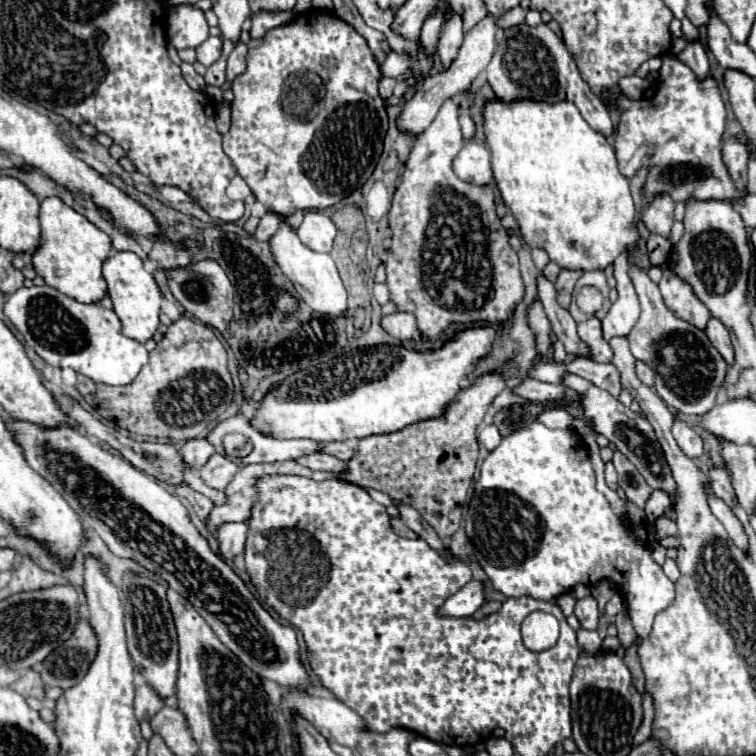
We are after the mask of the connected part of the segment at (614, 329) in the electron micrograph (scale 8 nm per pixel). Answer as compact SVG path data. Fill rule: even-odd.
M615 260L615 280L617 280L617 300L611 304L611 310L603 318L603 336L605 340L625 336L633 330L639 320L641 308L635 288L627 276L629 260Z

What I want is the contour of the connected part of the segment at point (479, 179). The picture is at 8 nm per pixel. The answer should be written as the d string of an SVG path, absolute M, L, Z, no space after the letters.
M467 140L461 152L453 160L453 172L465 182L477 186L489 184L489 180L493 178L489 148L475 140Z

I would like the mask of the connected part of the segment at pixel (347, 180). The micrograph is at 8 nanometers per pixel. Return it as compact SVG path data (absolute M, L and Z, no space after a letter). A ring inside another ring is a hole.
M313 8L279 28L271 28L263 42L249 50L247 70L231 84L235 100L231 102L231 128L223 136L223 150L237 168L237 174L269 212L291 216L297 210L329 208L361 188L373 174L383 152L387 112L377 92L381 70L377 60L369 58L375 56L367 40L351 24L331 16L331 12ZM319 76L337 84L343 82L339 88L345 88L345 92L327 94L327 84Z

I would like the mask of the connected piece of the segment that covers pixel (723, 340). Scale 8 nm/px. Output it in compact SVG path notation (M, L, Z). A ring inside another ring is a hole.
M711 318L705 332L707 332L707 338L711 340L711 344L717 348L717 352L727 362L727 366L733 366L735 364L735 354L733 354L733 344L729 340L729 330L719 320Z

